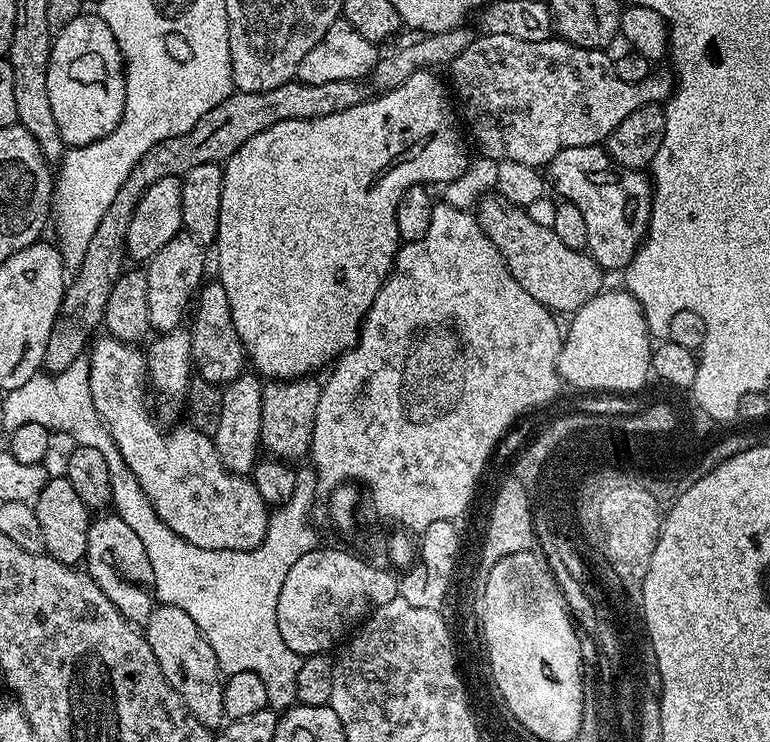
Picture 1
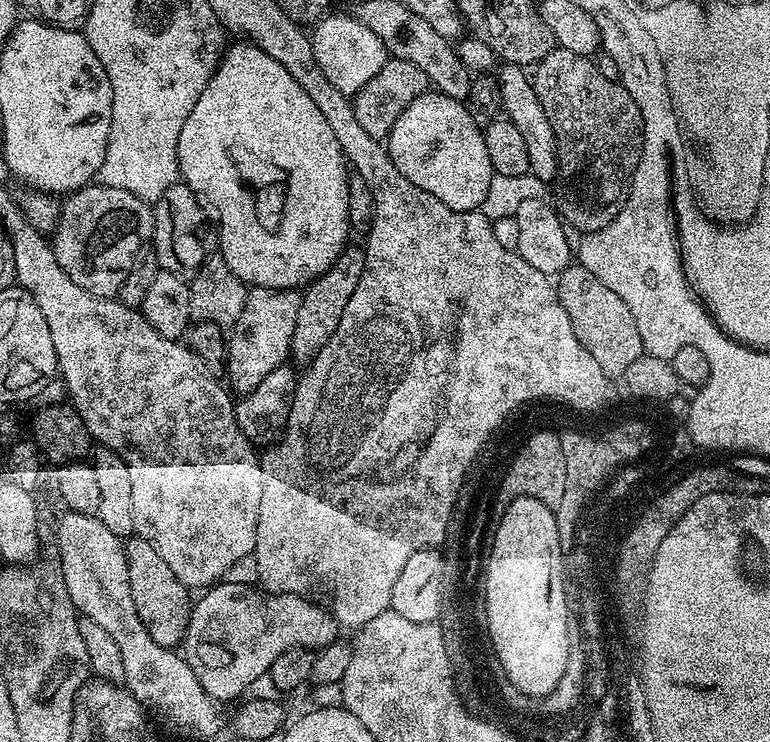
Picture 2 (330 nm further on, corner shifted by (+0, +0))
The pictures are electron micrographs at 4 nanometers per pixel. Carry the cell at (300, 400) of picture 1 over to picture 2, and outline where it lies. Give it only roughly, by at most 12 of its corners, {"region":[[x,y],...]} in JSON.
{"region":[[363,247],[301,295],[290,353],[297,365],[330,342],[362,279]]}

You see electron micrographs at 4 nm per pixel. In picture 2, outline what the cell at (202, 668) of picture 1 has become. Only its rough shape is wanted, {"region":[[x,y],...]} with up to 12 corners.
{"region":[[141,536],[124,544],[130,594],[158,646],[179,649],[193,601]]}

